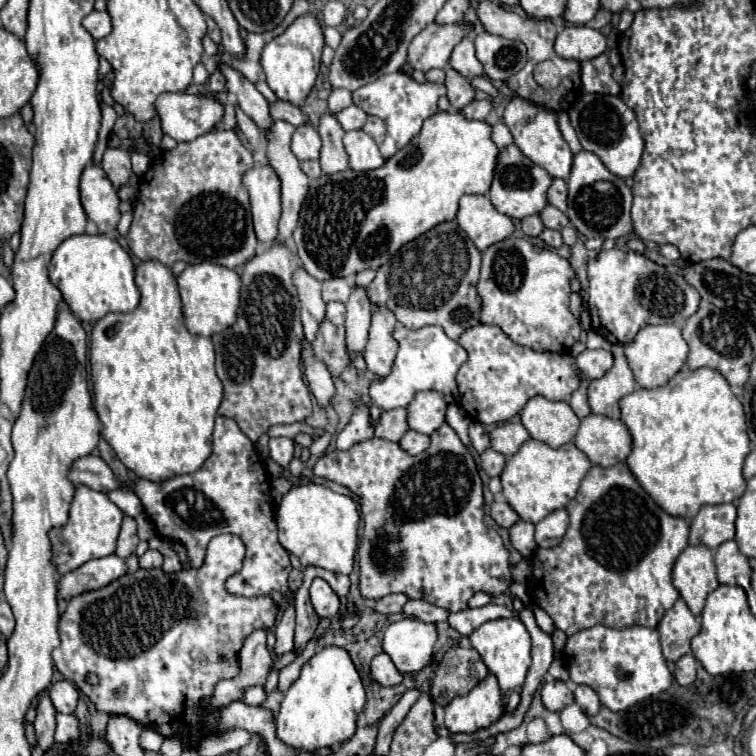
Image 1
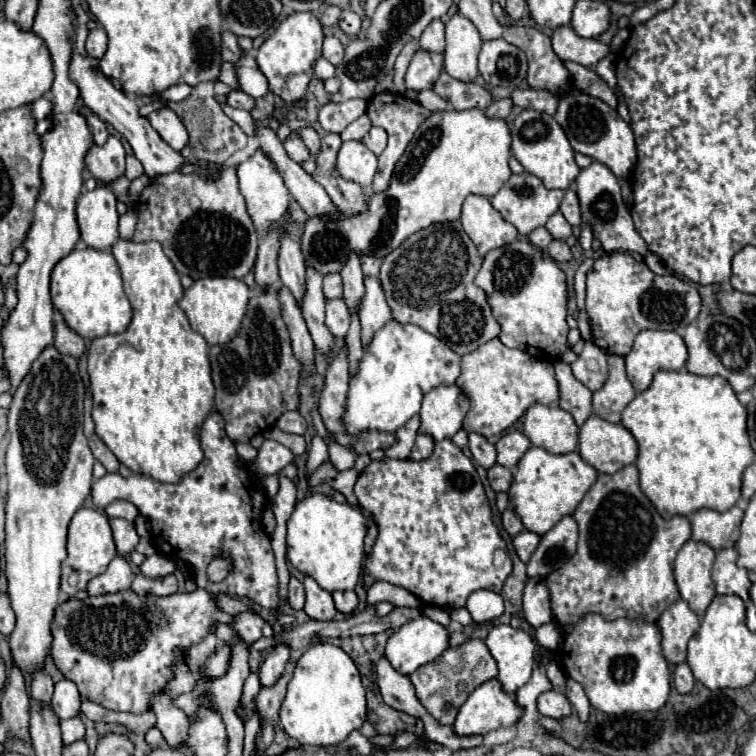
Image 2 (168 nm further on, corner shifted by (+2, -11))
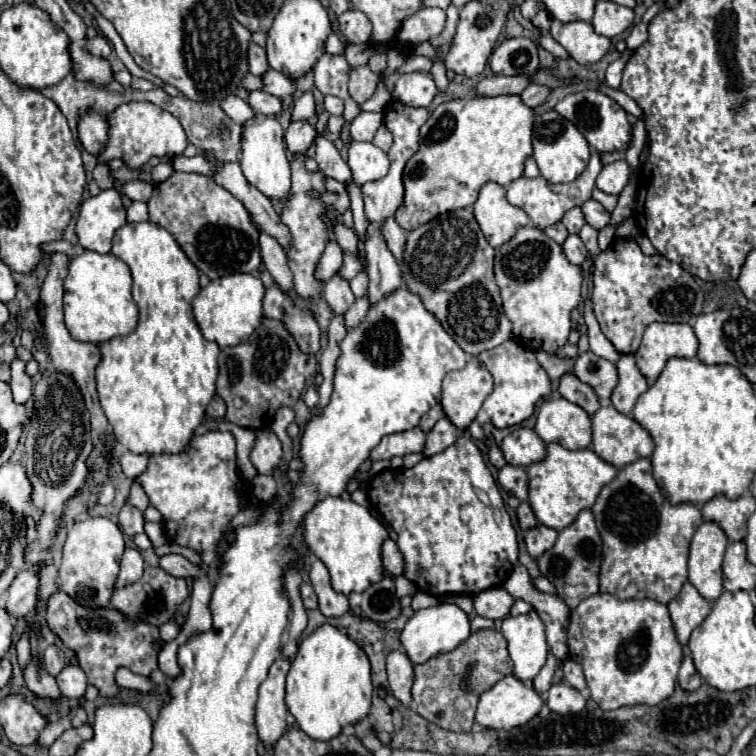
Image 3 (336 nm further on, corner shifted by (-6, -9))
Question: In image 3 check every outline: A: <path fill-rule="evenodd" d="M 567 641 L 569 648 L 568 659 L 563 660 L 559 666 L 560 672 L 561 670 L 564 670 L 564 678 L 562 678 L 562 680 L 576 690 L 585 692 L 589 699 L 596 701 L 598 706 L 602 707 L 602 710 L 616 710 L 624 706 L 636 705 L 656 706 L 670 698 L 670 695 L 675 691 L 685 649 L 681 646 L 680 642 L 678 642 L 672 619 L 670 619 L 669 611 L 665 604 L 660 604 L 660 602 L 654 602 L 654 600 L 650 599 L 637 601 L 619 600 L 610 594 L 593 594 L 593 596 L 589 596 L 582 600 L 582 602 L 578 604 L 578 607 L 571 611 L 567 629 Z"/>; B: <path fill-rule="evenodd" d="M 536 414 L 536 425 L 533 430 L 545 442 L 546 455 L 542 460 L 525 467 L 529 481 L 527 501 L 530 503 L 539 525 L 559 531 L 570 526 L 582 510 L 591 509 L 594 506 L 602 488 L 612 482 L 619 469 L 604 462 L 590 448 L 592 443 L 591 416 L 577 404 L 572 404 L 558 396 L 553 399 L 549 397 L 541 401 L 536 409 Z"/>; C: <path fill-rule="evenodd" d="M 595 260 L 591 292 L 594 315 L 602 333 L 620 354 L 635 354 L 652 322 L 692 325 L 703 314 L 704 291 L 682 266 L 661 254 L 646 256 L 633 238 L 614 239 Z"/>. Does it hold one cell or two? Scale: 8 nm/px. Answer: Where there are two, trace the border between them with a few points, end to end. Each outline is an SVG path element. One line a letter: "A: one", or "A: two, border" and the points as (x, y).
A: two, border (568, 659), (573, 659), (581, 667), (586, 684), (585, 692)
B: two, border (546, 445), (550, 442), (555, 442), (567, 449), (589, 448)
C: one

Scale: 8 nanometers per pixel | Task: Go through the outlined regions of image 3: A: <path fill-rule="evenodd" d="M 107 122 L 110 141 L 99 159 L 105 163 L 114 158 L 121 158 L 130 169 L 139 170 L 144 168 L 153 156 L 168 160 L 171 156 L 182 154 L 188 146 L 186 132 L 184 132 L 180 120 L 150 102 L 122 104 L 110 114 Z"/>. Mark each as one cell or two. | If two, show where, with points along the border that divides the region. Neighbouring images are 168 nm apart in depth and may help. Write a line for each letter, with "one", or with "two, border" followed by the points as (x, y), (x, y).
A: one

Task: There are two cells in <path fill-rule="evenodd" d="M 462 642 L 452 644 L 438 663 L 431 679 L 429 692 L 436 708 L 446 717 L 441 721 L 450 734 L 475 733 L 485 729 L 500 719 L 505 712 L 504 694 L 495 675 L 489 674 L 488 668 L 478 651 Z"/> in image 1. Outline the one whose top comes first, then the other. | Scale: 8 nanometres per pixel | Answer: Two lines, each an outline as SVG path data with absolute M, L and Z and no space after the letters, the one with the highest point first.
M462 642L452 644L438 663L431 679L429 692L438 709L454 699L468 694L471 689L489 675L488 668L478 651Z
M489 674L479 681L468 694L454 697L446 708L441 709L441 713L446 713L446 717L441 717L441 721L450 734L475 733L475 731L489 727L504 714L506 707L504 696L495 675Z

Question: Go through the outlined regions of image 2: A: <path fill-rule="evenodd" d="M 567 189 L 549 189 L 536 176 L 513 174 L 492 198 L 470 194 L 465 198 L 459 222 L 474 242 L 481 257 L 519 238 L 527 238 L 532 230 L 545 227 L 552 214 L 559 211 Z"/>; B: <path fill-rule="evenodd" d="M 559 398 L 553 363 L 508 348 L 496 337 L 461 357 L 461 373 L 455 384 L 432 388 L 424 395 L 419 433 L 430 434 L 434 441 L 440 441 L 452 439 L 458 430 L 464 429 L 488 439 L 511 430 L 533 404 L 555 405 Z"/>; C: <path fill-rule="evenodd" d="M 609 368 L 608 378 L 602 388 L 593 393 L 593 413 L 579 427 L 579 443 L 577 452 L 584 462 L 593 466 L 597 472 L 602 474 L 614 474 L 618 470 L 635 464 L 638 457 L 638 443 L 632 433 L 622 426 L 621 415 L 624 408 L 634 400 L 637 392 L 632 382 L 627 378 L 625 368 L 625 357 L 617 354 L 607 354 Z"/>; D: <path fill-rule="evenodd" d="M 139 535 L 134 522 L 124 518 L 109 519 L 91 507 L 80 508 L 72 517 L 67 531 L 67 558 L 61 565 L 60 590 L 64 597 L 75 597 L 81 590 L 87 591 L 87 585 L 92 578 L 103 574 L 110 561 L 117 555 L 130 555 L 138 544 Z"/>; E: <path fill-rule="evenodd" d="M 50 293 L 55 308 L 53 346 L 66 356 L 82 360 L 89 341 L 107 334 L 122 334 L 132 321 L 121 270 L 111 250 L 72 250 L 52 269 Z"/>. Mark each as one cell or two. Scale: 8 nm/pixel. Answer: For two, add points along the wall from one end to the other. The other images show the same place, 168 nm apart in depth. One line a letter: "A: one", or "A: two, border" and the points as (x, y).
A: two, border (489, 199), (491, 205), (517, 229), (520, 237)
B: two, border (455, 382), (466, 394), (466, 398), (469, 401), (469, 407), (462, 420), (463, 428)
C: two, border (593, 413), (595, 412), (611, 422), (620, 423)
D: two, border (109, 519), (108, 523), (111, 527), (112, 539), (118, 554)
E: two, border (55, 311), (61, 315), (63, 321), (73, 331), (87, 342)

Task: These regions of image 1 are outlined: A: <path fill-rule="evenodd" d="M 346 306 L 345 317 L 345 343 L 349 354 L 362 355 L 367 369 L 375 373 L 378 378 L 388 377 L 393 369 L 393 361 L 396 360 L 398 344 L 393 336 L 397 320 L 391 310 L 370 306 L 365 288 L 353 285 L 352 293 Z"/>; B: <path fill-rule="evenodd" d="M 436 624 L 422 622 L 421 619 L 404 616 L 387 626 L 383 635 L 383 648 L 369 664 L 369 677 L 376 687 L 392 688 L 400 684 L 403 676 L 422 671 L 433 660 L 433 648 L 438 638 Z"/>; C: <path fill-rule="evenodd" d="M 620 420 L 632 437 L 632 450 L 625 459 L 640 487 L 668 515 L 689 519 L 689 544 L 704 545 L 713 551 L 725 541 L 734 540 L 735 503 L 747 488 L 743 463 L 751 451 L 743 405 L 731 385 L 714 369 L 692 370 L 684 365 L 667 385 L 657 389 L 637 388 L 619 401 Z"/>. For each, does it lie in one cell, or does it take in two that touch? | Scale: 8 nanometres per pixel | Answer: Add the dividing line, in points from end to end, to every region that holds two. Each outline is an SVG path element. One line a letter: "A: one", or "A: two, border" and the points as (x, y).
A: two, border (374, 309), (368, 326), (367, 343), (364, 346), (363, 355)
B: two, border (382, 651), (389, 657), (402, 676)
C: two, border (734, 504), (732, 502), (704, 504), (689, 519)

